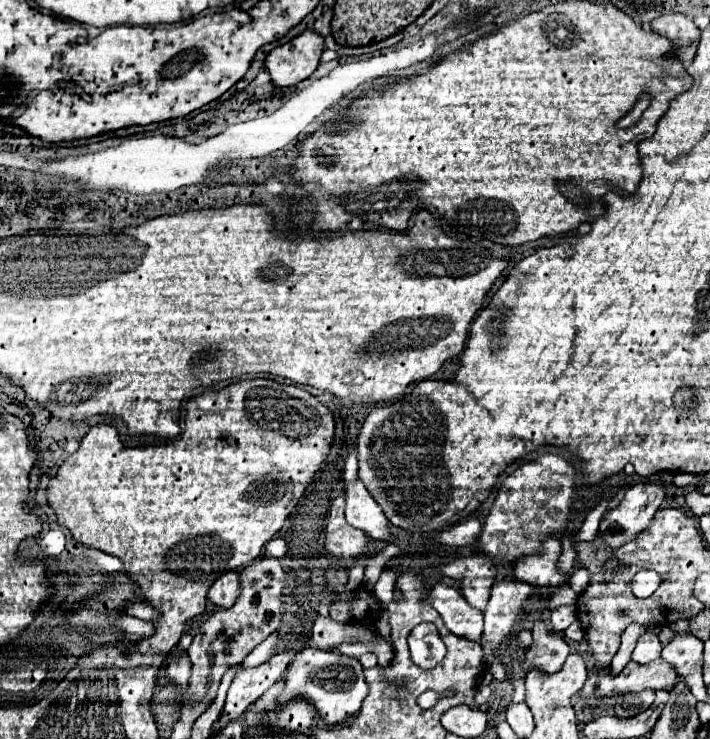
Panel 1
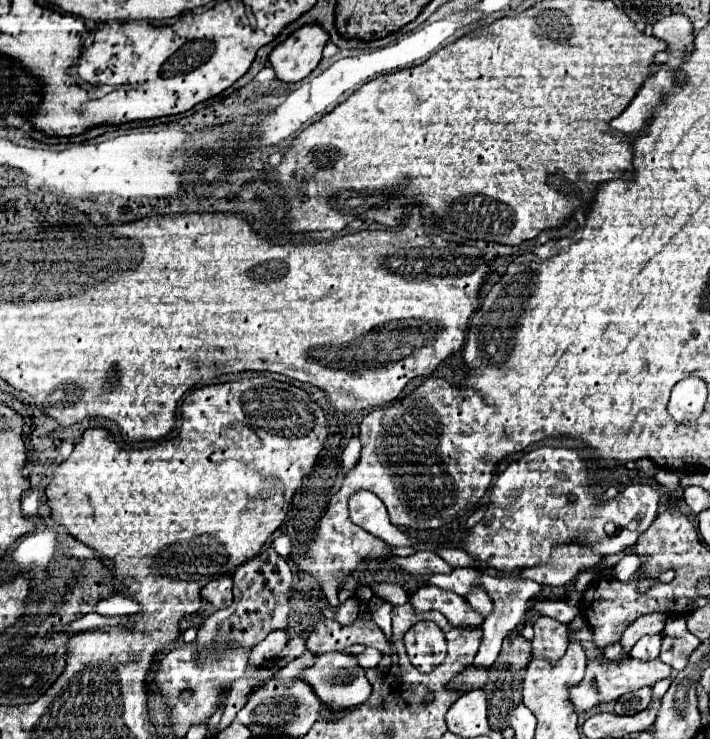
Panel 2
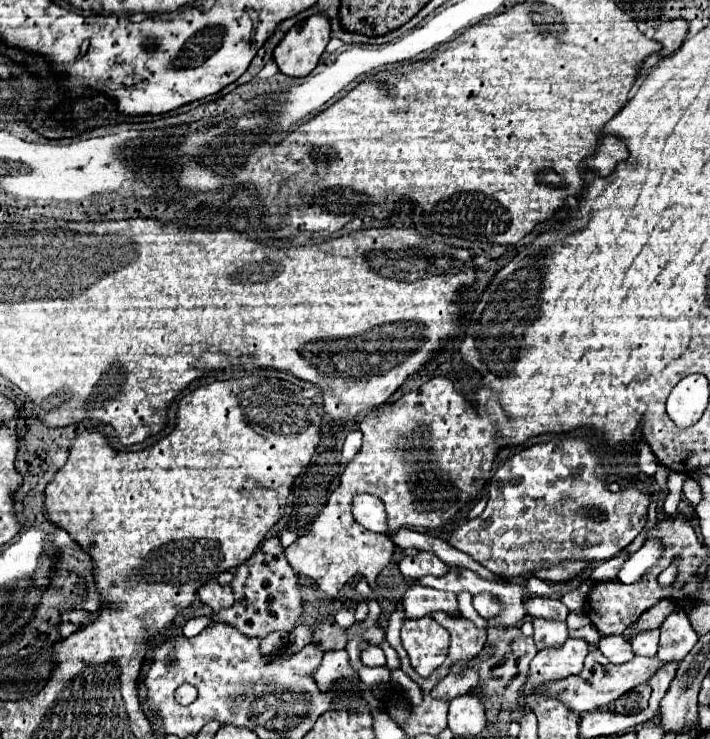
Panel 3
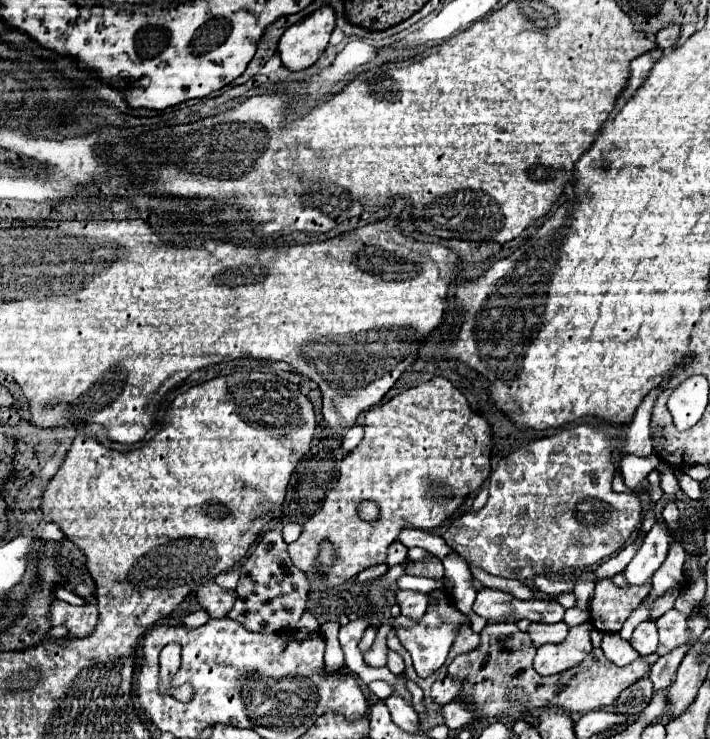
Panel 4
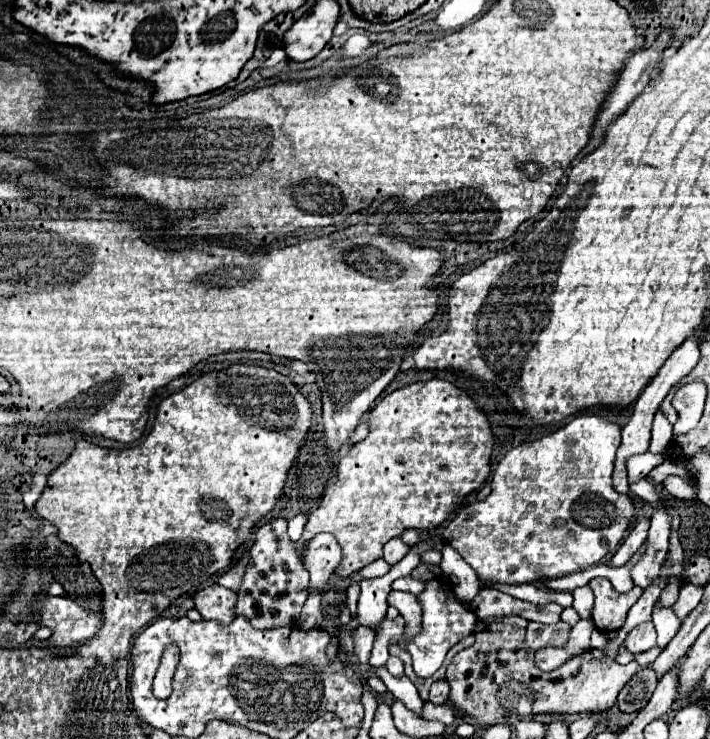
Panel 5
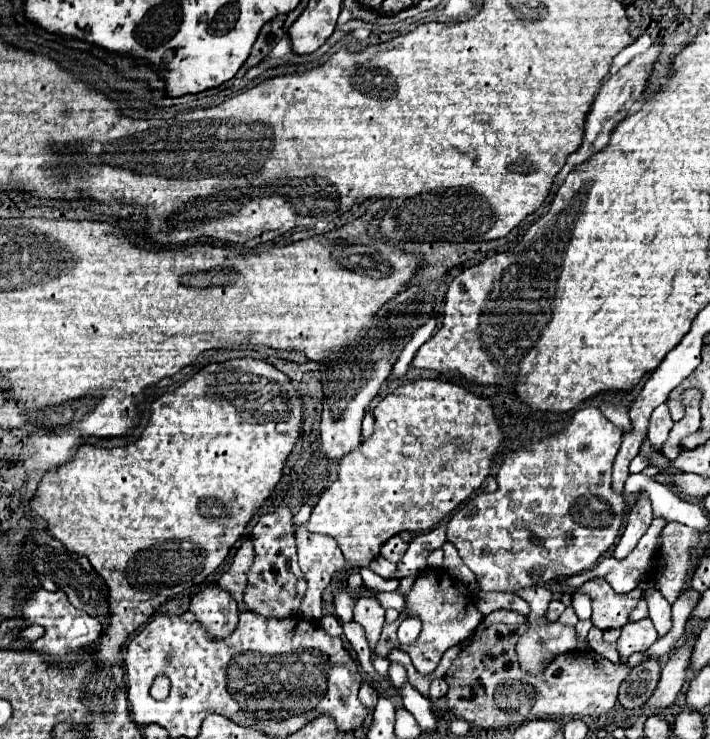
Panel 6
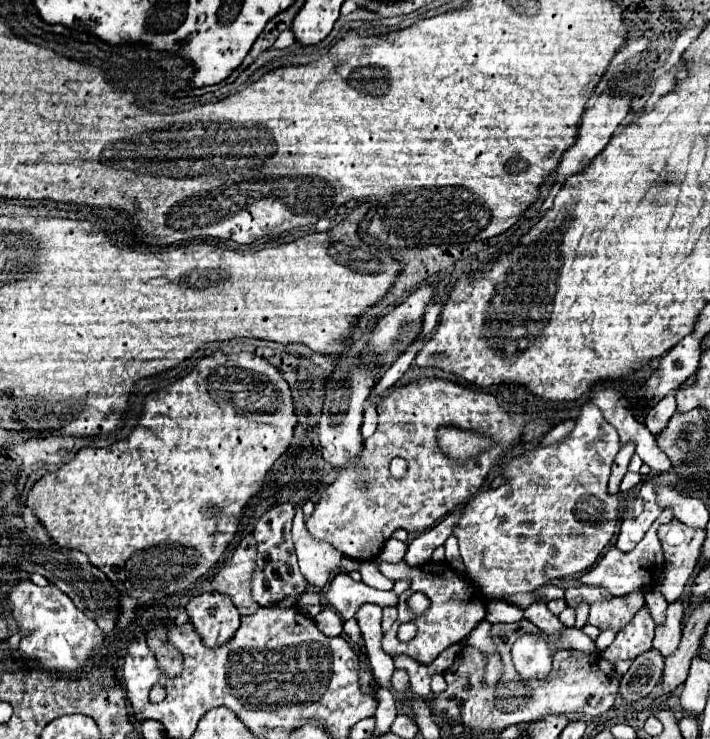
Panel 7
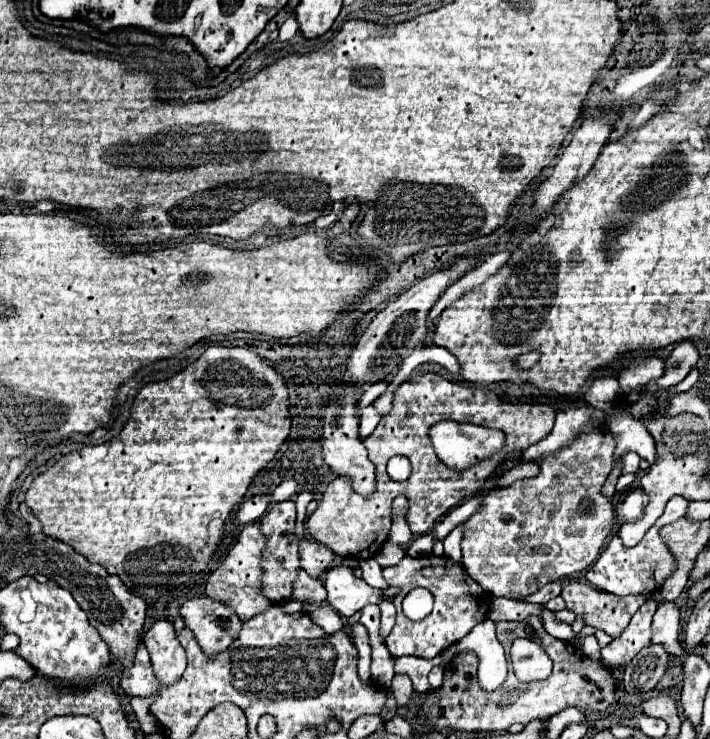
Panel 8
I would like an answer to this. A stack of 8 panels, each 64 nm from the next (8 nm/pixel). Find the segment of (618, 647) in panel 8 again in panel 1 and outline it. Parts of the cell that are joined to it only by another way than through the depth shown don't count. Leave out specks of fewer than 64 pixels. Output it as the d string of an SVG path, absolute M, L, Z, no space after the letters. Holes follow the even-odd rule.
M646 632L646 634L642 634L638 638L636 648L632 652L632 660L638 662L638 664L648 664L648 662L652 662L652 660L656 660L660 656L660 650L662 650L662 646L660 646L658 636Z

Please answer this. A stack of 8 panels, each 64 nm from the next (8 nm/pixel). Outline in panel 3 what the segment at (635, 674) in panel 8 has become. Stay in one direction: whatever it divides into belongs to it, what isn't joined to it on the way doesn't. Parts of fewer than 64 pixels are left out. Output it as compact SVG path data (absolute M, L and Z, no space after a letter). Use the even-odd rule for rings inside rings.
M642 684L616 700L616 712L618 714L638 714L640 710L648 706L648 698L650 698L650 686Z

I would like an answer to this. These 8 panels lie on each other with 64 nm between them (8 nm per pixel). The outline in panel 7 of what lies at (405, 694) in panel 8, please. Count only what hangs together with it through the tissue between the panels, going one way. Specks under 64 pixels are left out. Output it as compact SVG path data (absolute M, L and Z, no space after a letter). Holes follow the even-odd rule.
M394 670L394 678L392 678L392 688L396 692L408 692L410 684L408 684L408 674L404 670Z

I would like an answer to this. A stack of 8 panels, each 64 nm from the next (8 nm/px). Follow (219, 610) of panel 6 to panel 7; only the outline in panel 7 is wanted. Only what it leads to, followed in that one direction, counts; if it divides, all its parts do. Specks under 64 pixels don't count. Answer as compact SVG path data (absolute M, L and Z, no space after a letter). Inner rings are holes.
M218 592L194 596L186 604L186 612L190 614L190 622L206 646L226 644L240 626L240 614L236 606L230 602L230 598Z

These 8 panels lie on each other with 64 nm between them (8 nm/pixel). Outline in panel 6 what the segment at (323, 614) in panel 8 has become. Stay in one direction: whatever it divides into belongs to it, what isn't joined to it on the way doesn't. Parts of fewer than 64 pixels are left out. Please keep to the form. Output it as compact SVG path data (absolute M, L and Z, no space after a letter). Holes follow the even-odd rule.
M324 616L320 620L320 626L330 634L330 636L342 636L342 624L334 616Z

